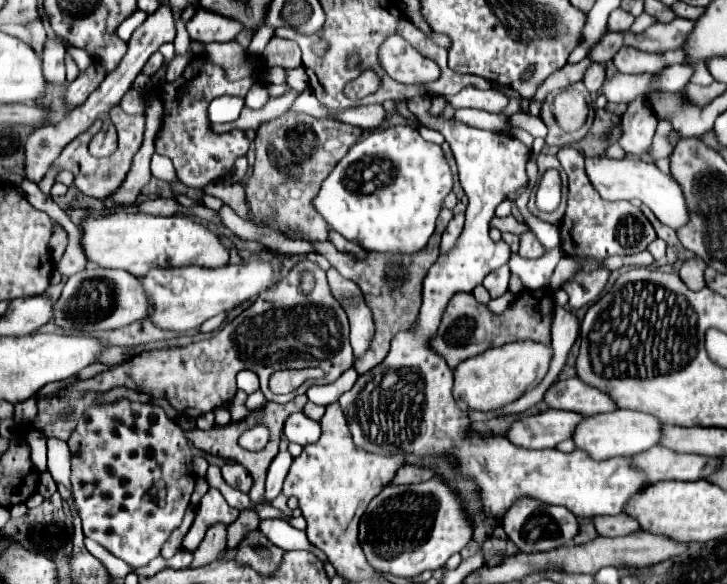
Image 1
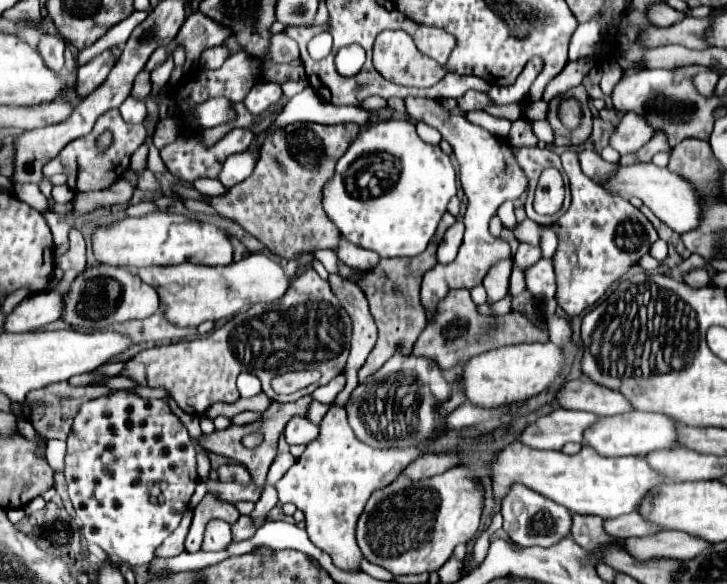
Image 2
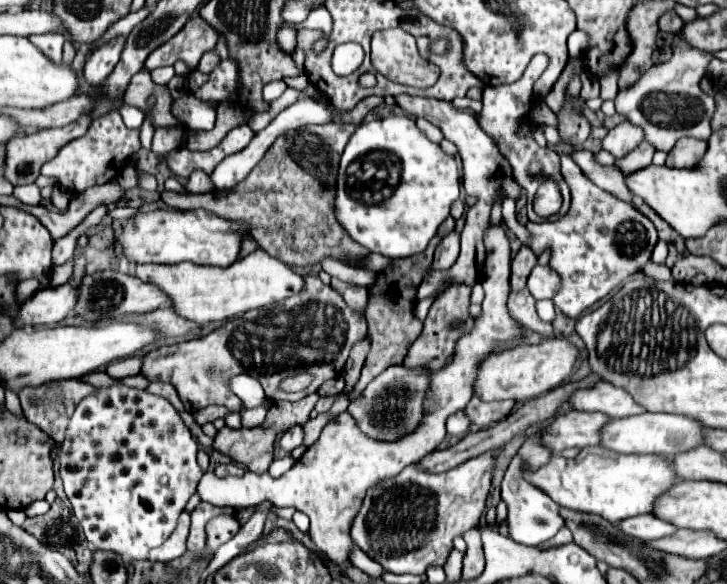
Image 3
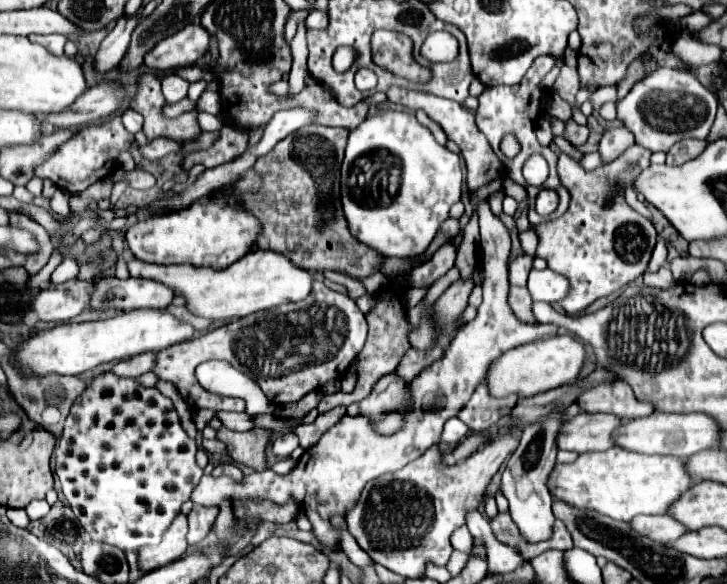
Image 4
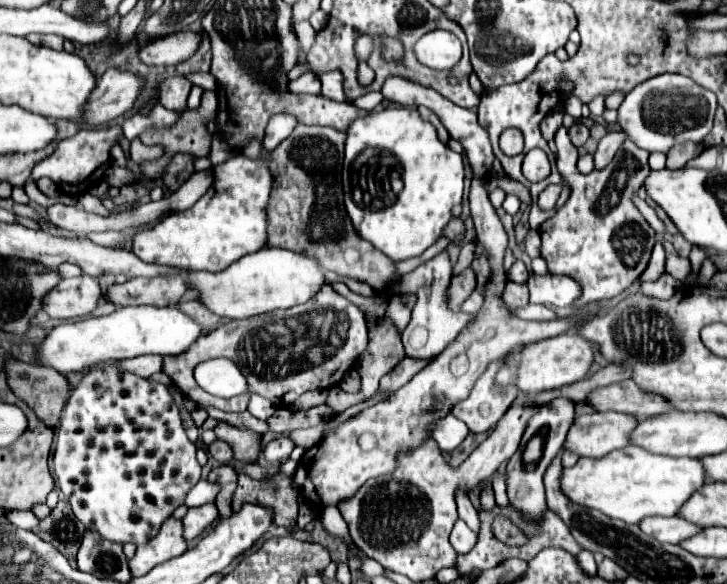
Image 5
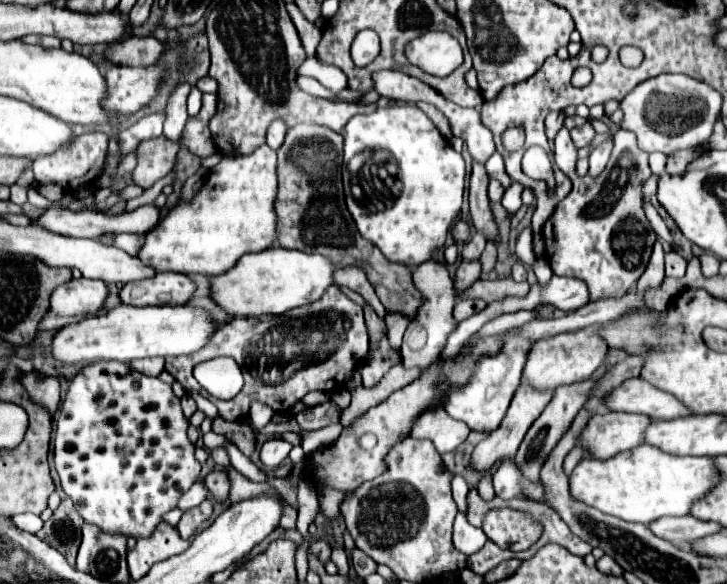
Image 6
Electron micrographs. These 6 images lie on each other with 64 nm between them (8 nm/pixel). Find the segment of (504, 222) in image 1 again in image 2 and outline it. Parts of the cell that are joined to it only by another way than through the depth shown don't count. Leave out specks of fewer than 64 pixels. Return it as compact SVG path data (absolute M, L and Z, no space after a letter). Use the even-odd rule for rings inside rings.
M524 220L524 222L520 222L520 226L514 230L514 234L516 234L516 238L520 240L520 242L526 242L526 244L532 244L532 246L540 246L540 238L542 238L542 230L536 226L536 230L534 230L534 222L532 220Z

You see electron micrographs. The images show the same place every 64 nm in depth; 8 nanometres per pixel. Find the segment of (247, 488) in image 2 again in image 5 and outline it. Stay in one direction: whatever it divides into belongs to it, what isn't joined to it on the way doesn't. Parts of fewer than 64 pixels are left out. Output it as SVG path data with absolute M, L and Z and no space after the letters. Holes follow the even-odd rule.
M472 178L472 186L470 186L470 212L476 228L476 238L482 242L484 252L490 256L492 262L492 276L490 282L486 284L484 306L478 312L478 320L470 328L464 328L458 334L458 338L434 362L428 362L426 368L418 372L406 386L402 386L390 398L378 402L376 406L362 410L354 418L340 422L320 442L320 446L316 444L314 448L308 448L304 452L298 470L294 474L294 482L304 492L304 496L310 498L320 508L326 504L338 504L342 498L354 496L354 492L370 478L390 474L390 470L394 470L394 456L400 450L418 446L420 440L428 438L424 428L450 414L450 406L454 406L458 398L466 398L466 394L470 394L470 386L474 386L482 370L486 370L488 362L502 358L514 346L524 346L544 338L552 338L568 332L570 328L576 330L580 324L584 324L584 320L606 314L606 310L602 308L576 310L572 316L560 320L524 322L510 316L510 312L502 308L500 296L506 284L502 258L504 258L508 238L494 206L488 200L488 190L484 182L486 182L484 178ZM200 480L186 496L186 506L192 508L192 506L202 506L206 502L214 502L214 496L218 492L218 484L210 484L206 480Z

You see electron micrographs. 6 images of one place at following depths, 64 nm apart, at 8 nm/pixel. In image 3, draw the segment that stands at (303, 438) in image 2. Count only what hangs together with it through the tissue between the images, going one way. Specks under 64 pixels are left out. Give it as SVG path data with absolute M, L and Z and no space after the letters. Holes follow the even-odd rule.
M294 426L294 428L290 428L290 430L284 432L284 436L280 438L278 446L282 450L286 450L286 452L292 452L294 448L298 448L302 444L302 436L304 436L302 434L302 426Z

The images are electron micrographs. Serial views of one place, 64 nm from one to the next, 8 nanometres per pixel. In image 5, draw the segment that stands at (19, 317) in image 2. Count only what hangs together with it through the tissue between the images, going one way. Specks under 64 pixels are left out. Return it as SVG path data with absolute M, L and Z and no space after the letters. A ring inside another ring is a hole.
M86 274L78 278L64 278L50 294L46 294L44 312L50 318L84 318L94 312L102 298L102 288L96 278Z

